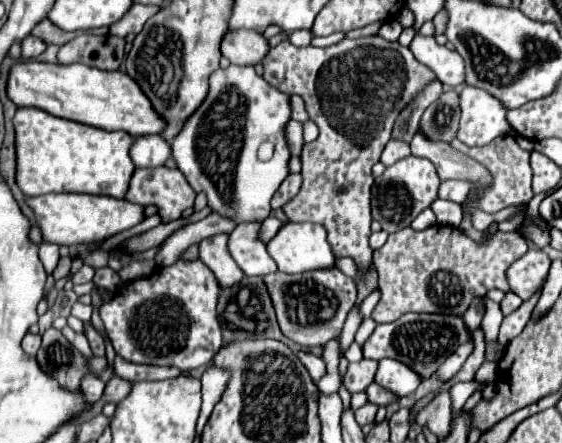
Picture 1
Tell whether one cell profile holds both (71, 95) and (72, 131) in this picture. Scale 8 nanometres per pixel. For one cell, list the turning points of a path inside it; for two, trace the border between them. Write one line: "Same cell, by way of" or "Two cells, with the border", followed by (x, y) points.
Two cells, with the border (32, 107), (44, 110), (53, 116), (57, 116), (57, 118), (64, 118), (87, 124), (87, 126), (96, 126), (103, 130), (112, 131)

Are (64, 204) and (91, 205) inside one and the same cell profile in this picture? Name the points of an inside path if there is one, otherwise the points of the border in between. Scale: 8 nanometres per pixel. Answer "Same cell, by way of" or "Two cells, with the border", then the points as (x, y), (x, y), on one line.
Same cell, by way of (77, 202)

